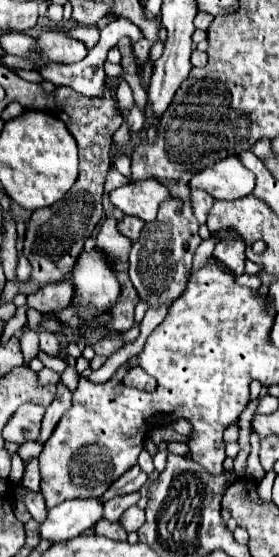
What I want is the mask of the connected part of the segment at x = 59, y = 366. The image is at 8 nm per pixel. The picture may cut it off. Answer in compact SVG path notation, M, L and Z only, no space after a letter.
M41 350L38 352L38 358L42 361L45 367L51 368L59 374L61 374L67 367L66 361L63 357L51 357Z

